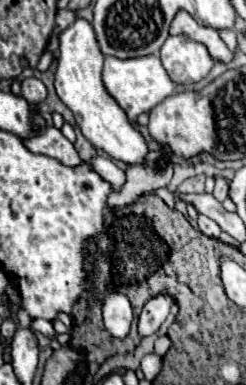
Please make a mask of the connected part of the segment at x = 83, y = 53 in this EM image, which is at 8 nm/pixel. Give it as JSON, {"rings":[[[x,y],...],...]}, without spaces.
{"rings":[[[76,17],[76,21],[60,33],[60,49],[56,59],[56,75],[54,75],[54,89],[60,97],[60,101],[74,113],[76,125],[80,127],[82,135],[98,149],[106,151],[112,159],[126,161],[130,165],[144,163],[144,157],[148,153],[146,141],[136,129],[134,123],[128,121],[126,113],[118,107],[118,103],[108,95],[102,83],[102,63],[104,55],[100,53],[100,47],[94,37],[92,25]]]}

